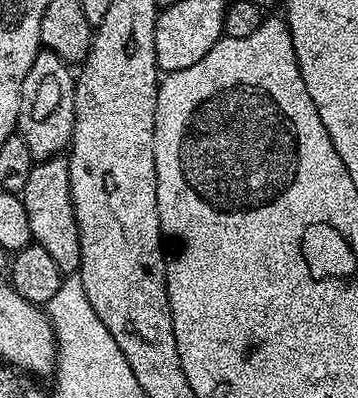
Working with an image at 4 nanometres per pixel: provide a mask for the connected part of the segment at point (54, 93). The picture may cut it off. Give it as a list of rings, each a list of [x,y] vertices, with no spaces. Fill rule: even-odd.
[[[49,50],[39,51],[38,57],[32,62],[32,70],[24,78],[24,86],[20,90],[20,110],[18,111],[17,135],[22,136],[34,162],[47,160],[65,153],[70,147],[70,139],[74,133],[74,81],[75,73],[71,65],[61,60]]]

